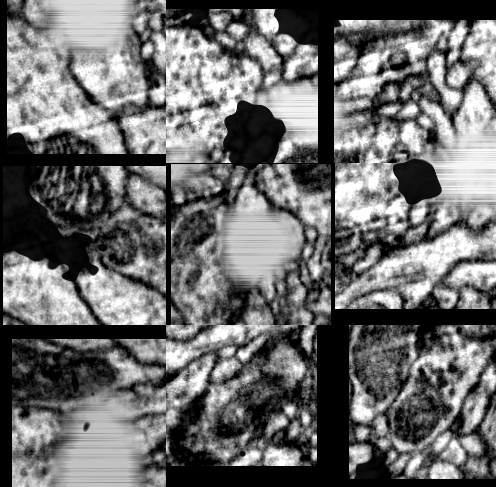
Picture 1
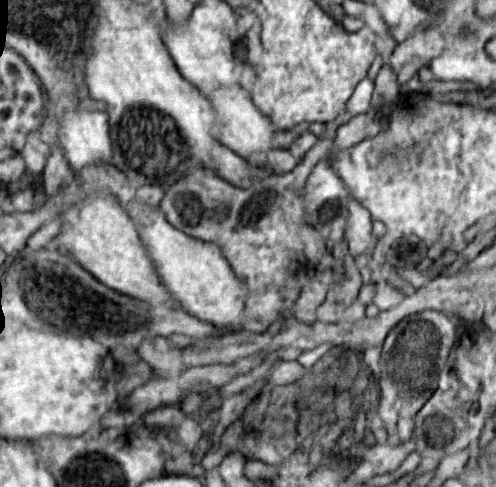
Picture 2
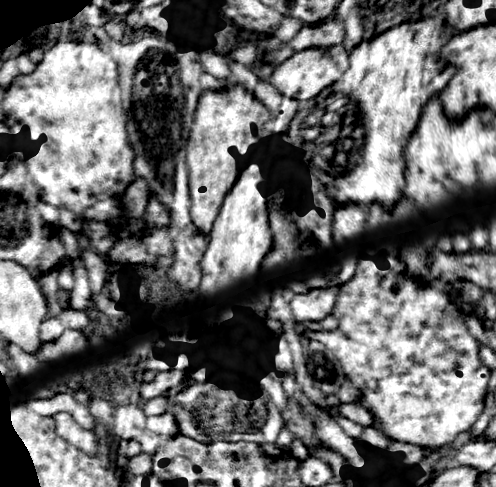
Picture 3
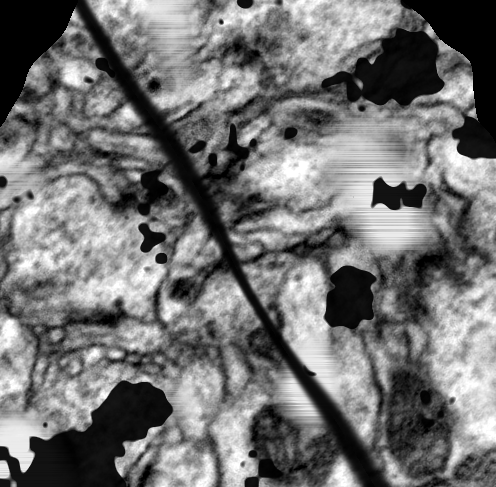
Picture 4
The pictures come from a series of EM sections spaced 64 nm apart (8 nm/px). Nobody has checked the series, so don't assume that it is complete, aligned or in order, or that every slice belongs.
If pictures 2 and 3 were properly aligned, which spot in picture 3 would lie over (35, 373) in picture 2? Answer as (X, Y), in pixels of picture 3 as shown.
(76, 117)

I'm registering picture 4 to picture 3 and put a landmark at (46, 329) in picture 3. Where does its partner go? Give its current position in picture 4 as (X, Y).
(439, 166)

